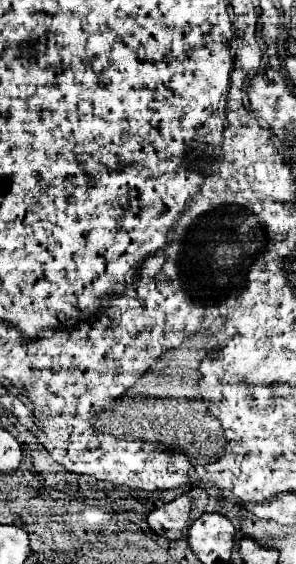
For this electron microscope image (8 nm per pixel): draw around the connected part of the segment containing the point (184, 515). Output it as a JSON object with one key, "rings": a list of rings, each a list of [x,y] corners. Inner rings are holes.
{"rings":[[[181,494],[173,502],[151,510],[147,522],[155,534],[165,536],[169,540],[179,540],[185,536],[185,530],[189,526],[189,512],[191,512],[191,498],[189,494]]]}

